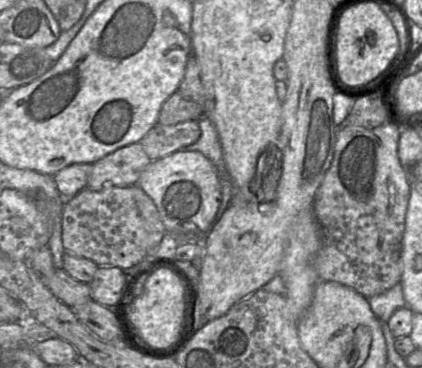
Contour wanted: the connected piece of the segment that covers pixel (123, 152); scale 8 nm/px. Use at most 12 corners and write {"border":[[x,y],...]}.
{"border":[[140,142],[93,164],[86,187],[135,185],[151,161]]}

